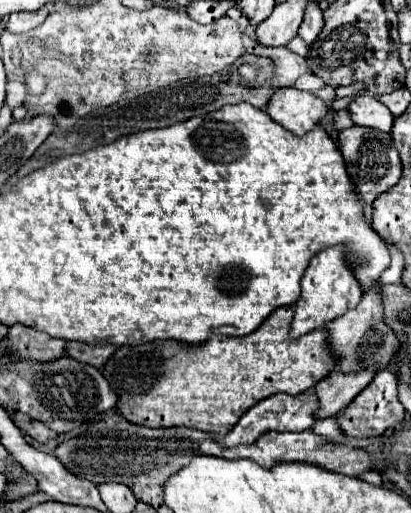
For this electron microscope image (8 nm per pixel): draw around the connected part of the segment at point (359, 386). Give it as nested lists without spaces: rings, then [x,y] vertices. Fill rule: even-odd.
[[[362,370],[362,374],[330,372],[312,388],[312,392],[318,398],[318,410],[314,412],[314,416],[322,420],[348,406],[350,400],[354,400],[356,394],[360,394],[370,384],[374,372],[376,370]]]

